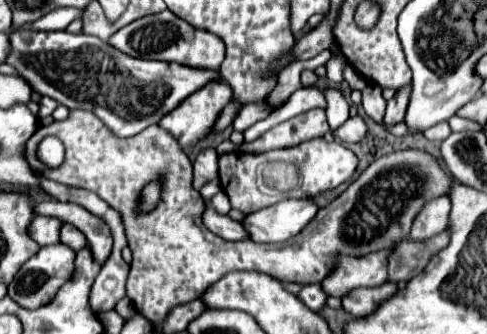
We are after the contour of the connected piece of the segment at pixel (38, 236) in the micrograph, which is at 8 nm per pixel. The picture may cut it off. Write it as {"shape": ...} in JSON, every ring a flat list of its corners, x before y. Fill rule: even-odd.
{"shape":[[35,217,35,221,29,223,29,237,39,245,53,245,59,243,59,229,61,221,53,217]]}

